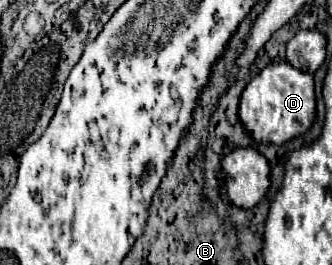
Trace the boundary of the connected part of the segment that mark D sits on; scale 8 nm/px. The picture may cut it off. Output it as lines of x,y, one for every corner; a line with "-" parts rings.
289,62
265,66
245,88
239,104
241,122
249,134
263,144
285,144
305,134
315,120
315,84
313,74
303,72

